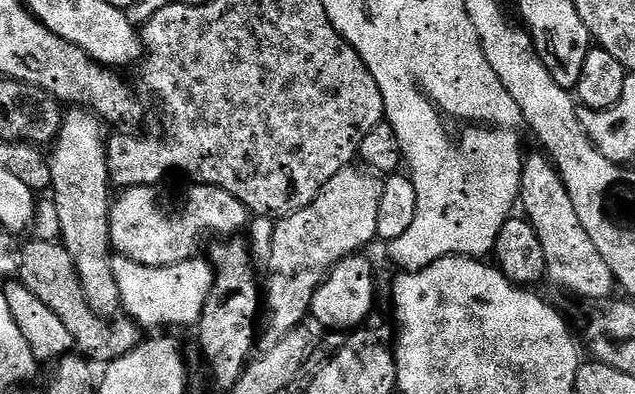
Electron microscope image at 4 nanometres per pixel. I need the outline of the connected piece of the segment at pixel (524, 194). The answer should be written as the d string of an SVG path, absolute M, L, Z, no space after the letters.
M538 151L525 157L521 168L519 205L522 210L525 208L524 216L535 227L535 235L539 235L539 244L543 246L543 255L547 258L545 275L550 282L553 280L565 293L597 301L593 303L601 303L614 296L615 282L611 267L607 267L595 242L580 226L567 187L557 167L544 152Z

